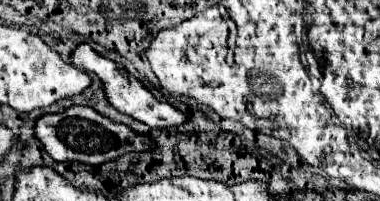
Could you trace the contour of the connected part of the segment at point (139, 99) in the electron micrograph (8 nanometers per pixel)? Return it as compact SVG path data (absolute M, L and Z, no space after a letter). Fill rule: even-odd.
M79 44L79 46L73 50L73 54L71 54L71 62L73 62L75 68L85 70L85 72L89 72L89 74L95 74L95 76L103 82L105 98L107 98L107 102L109 102L115 110L119 110L119 112L123 112L123 114L127 114L127 116L139 120L139 122L145 122L149 128L179 126L179 124L183 124L183 122L187 120L187 116L181 114L181 112L179 112L177 108L173 108L171 104L167 104L167 102L157 102L157 100L153 98L153 94L151 94L135 76L131 76L131 74L125 70L123 64L117 64L117 62L113 62L113 60L103 58L103 56L97 54L89 44Z

